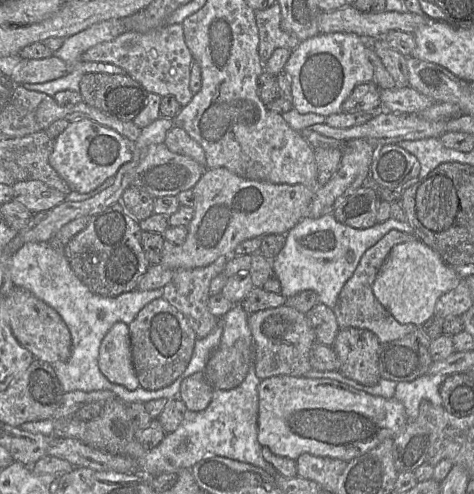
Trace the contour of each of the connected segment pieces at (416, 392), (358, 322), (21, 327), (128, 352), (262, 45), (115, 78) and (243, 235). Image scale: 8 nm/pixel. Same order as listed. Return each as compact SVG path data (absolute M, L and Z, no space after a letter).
M311 370L304 375L307 378L333 379L373 396L386 399L394 397L404 405L409 420L417 418L419 406L423 400L430 401L436 406L443 406L439 388L447 376L425 374L411 382L396 382L381 378L377 384L365 386L345 377L340 371Z
M390 230L374 246L365 251L353 275L343 286L335 307L333 308L340 329L358 328L369 330L377 336L381 344L401 339L418 329L418 327L413 324L399 323L377 300L373 293L375 278L391 249L395 245L414 239L414 235L398 230Z
M14 287L10 294L9 323L18 342L33 354L35 359L49 363L66 362L71 356L70 331L61 316L48 304L29 291Z
M115 323L102 339L98 366L111 383L122 385L128 390L135 390L140 386L133 366L131 338L127 324Z
M277 1L265 10L255 11L259 34L258 53L263 65L277 48L294 50L301 42L295 35L282 29L281 18L281 7Z
M86 73L80 81L80 94L88 105L121 121L133 121L145 106L148 92L129 75Z
M207 168L193 187L194 217L182 245L164 240L161 263L174 271L205 267L219 257L230 257L243 241L269 234L286 235L304 217L316 186L273 184L242 178L226 168Z

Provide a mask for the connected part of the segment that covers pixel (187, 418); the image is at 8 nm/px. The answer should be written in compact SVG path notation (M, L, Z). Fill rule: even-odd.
M253 365L250 367L243 382L236 388L230 390L214 389L212 399L206 409L185 413L184 419L179 427L172 433L165 435L163 440L153 449L149 450L143 457L136 460L139 472L145 476L158 476L164 473L177 473L181 469L191 469L202 459L221 456L251 464L265 470L271 476L277 474L277 470L262 456L262 446L258 442L258 385L261 380L257 377Z

